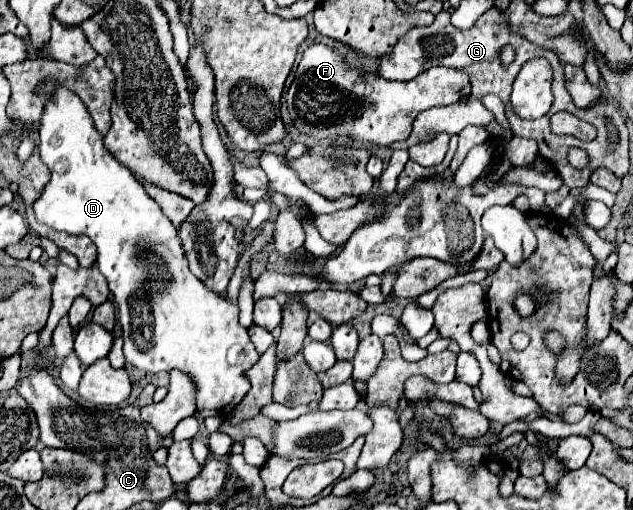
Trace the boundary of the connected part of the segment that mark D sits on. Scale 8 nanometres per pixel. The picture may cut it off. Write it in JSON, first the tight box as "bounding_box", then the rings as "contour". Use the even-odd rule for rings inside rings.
{"bounding_box":[33,88,259,416],"contour":[[[57,88],[53,92],[41,116],[39,134],[39,156],[49,166],[51,180],[33,202],[35,218],[53,230],[63,230],[75,236],[85,234],[95,242],[97,266],[107,278],[109,290],[117,302],[127,362],[137,370],[151,374],[161,370],[169,372],[173,368],[191,374],[197,384],[197,412],[201,416],[229,416],[231,410],[249,392],[251,382],[245,372],[259,358],[247,334],[247,328],[239,326],[237,322],[237,304],[209,290],[199,278],[189,272],[189,264],[175,226],[169,222],[169,218],[165,218],[161,206],[157,206],[157,202],[145,192],[137,178],[105,150],[103,136],[95,130],[87,108],[75,92],[67,88]]]}

